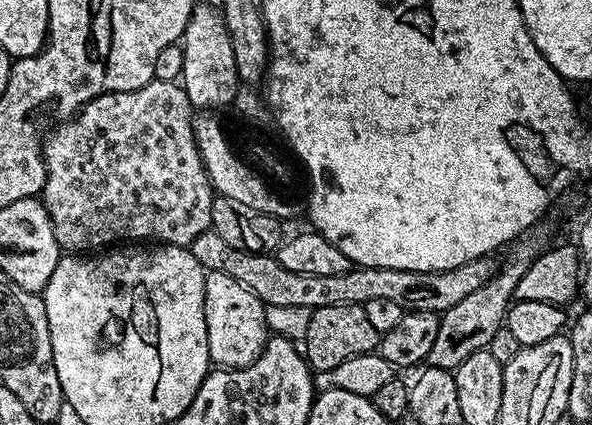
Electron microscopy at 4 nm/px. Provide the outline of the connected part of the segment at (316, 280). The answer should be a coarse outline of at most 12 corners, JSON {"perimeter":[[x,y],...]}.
{"perimeter":[[213,230],[189,247],[264,305],[397,302],[442,314],[485,286],[491,256],[440,272],[352,266],[298,274]]}

